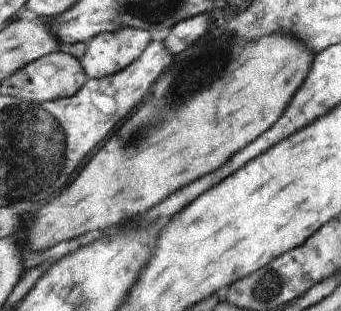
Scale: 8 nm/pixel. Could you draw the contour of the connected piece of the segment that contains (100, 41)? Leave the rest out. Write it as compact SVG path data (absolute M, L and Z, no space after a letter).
M123 28L119 31L99 34L87 42L86 52L82 55L82 66L86 70L89 78L106 78L107 76L117 74L118 71L125 69L133 62L137 62L145 49L151 43L151 35L145 30L139 28Z

